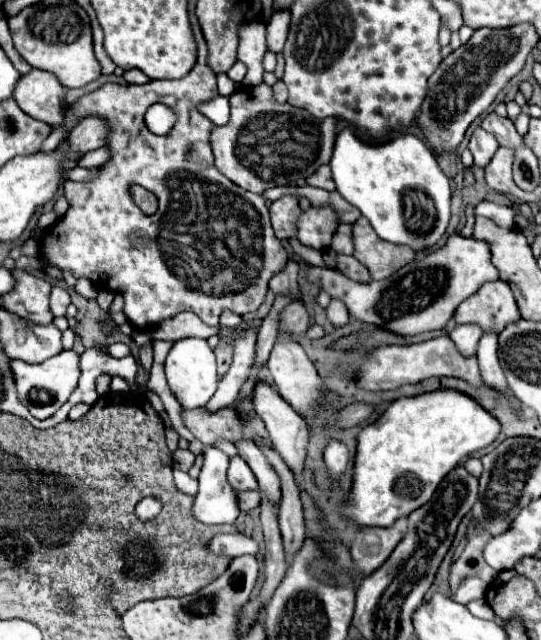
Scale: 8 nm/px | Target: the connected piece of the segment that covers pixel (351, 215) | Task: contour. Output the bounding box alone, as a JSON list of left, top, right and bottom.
[41,22,361,328]

